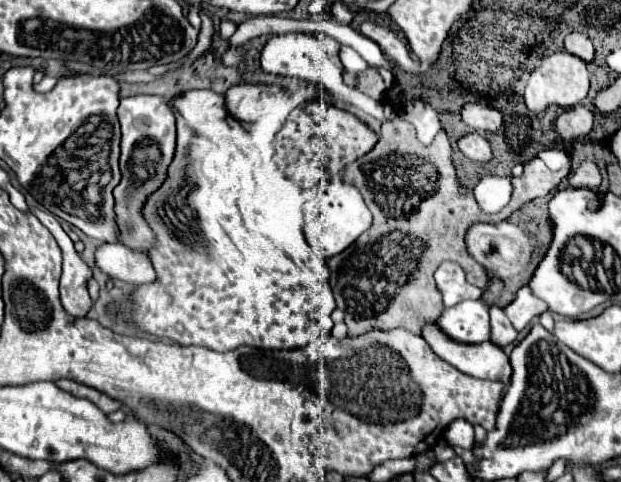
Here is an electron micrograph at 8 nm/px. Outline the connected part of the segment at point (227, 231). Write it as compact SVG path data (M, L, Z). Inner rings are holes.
M290 77L294 80L290 83L290 89L286 88L286 91L290 95L274 101L272 109L260 118L260 132L249 132L244 129L224 107L224 97L210 91L210 89L202 89L202 91L184 91L176 97L170 99L170 107L176 115L176 127L178 127L178 145L176 145L176 155L168 167L168 181L162 185L162 189L158 189L150 199L148 199L148 205L144 207L144 217L146 221L152 225L152 229L156 229L156 235L158 235L158 247L152 249L152 265L156 269L156 275L158 275L158 281L156 283L150 283L150 285L142 285L136 293L134 293L134 305L130 309L130 317L136 321L138 329L142 329L144 333L150 333L150 335L158 335L158 337L164 337L164 339L172 339L174 343L180 343L180 345L200 345L200 347L206 347L206 349L214 349L214 351L220 351L220 349L236 349L240 345L250 345L250 347L260 347L260 349L294 349L294 347L304 347L308 345L312 333L320 333L322 329L324 331L330 331L334 337L334 326L332 328L332 320L334 307L334 297L332 297L332 289L330 289L330 269L328 269L329 259L322 259L318 257L310 245L306 243L306 235L304 235L304 205L308 201L312 201L318 193L318 187L327 183L327 180L331 179L335 181L338 173L328 173L328 167L326 167L326 175L312 187L312 189L302 189L300 187L300 159L296 165L288 165L292 163L290 155L300 155L300 153L276 153L274 149L274 141L276 141L277 131L283 127L290 112L311 99L316 99L319 96L320 88L324 88L321 85L309 84L302 79Z

